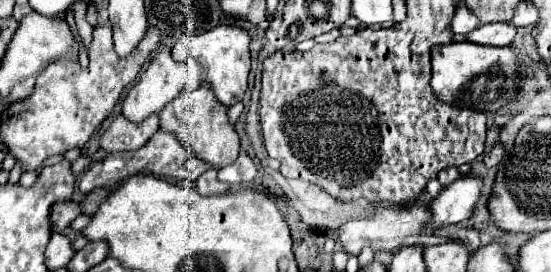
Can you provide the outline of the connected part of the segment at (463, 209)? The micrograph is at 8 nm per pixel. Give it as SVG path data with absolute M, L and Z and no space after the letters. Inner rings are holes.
M475 174L459 176L455 182L445 186L441 194L431 202L433 226L441 228L447 224L469 220L477 200L481 198L483 186L485 186L485 180Z

